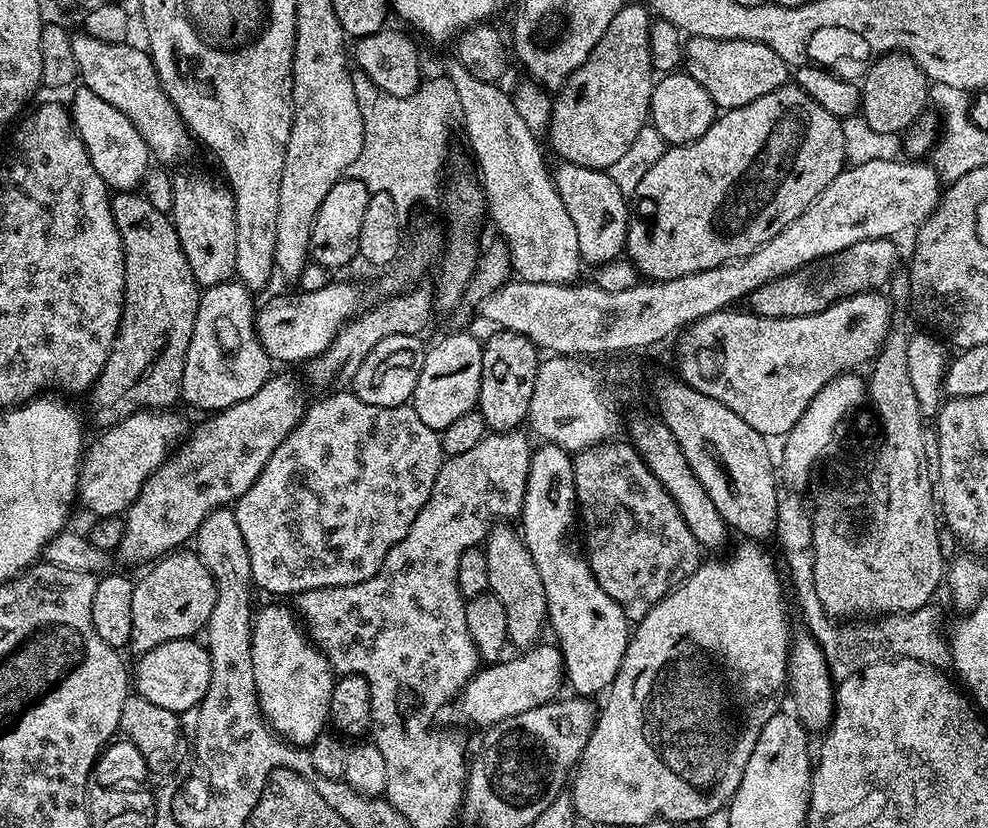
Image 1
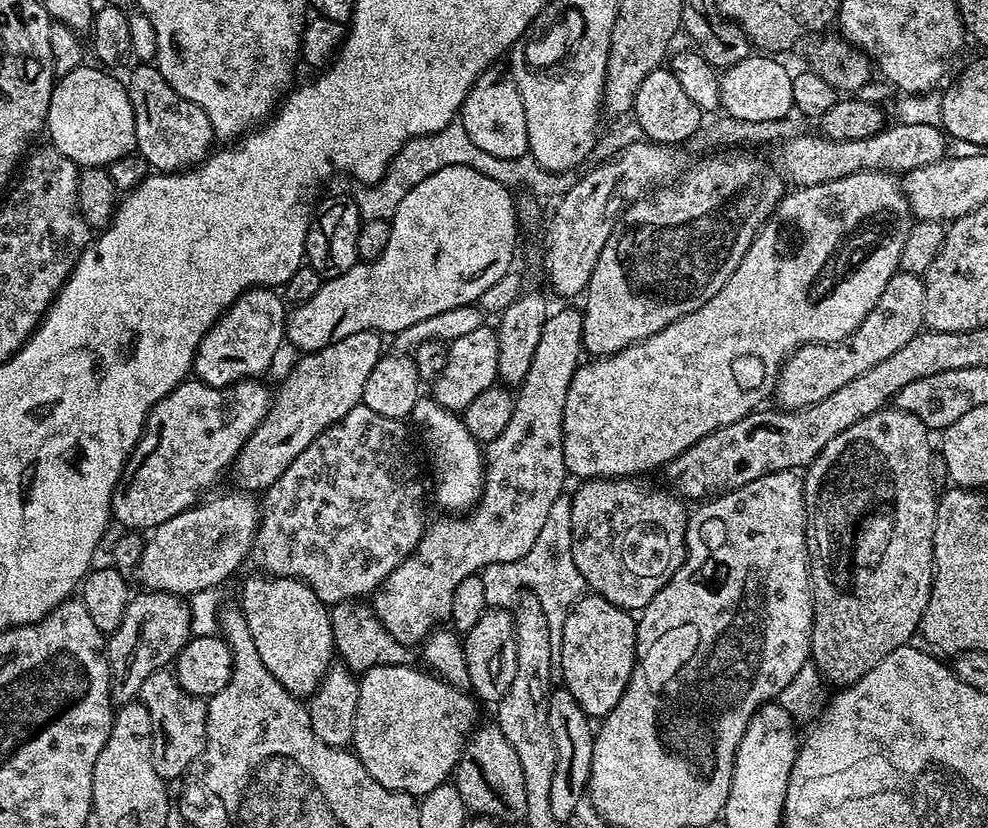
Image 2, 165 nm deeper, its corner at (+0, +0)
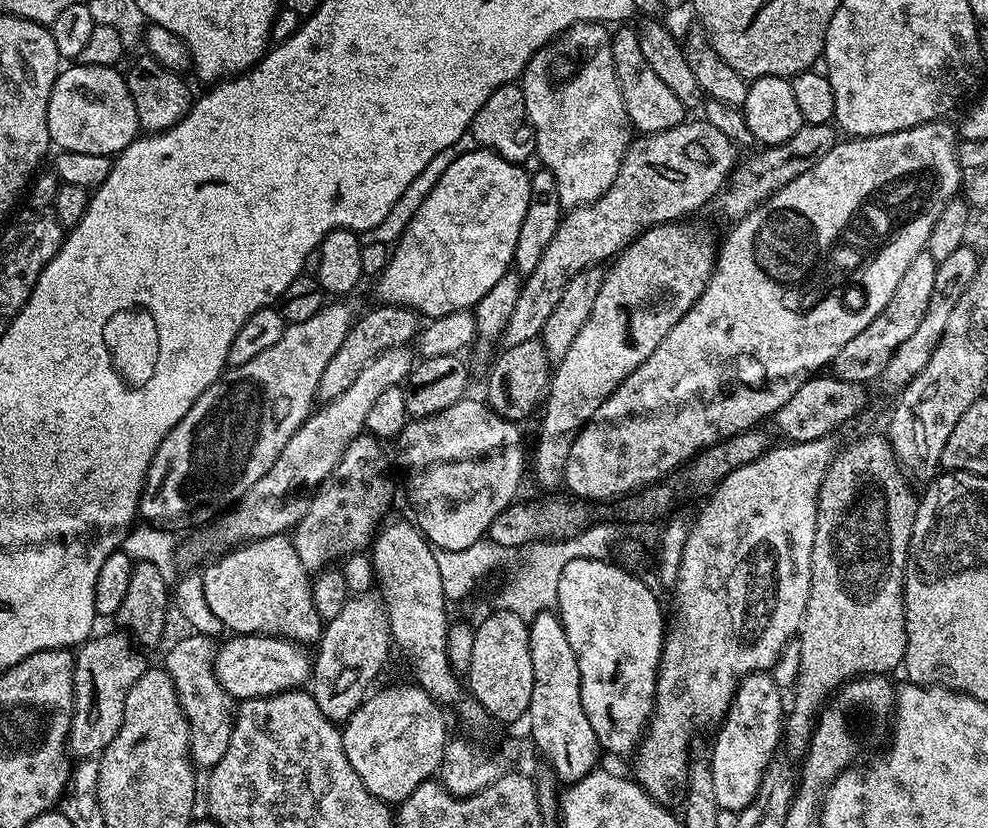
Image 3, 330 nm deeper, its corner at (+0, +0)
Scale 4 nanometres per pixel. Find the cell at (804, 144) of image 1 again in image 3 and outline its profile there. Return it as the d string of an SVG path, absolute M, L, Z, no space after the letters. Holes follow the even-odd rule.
M692 222L656 224L647 228L611 261L612 269L605 271L594 310L590 310L586 326L582 326L570 350L566 350L566 358L555 365L548 394L544 397L536 454L530 460L531 475L533 472L537 482L548 488L544 490L556 490L563 485L574 438L578 438L590 418L594 418L598 406L658 350L662 338L674 330L677 322L707 290L716 271L718 240L706 229L688 223Z

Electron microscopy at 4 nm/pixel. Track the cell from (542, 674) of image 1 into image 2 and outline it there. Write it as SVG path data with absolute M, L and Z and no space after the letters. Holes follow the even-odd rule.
M376 664L359 677L360 693L351 747L374 782L382 782L382 786L390 790L419 798L445 783L455 773L460 751L477 723L477 701L465 689L450 686L431 671L419 672L417 668L407 664Z

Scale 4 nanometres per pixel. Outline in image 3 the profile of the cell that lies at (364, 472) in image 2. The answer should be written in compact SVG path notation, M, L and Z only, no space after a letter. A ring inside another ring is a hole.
M371 434L355 436L346 446L334 470L308 500L306 514L297 522L295 528L291 529L290 539L302 566L307 568L309 573L316 574L327 569L333 563L331 560L336 560L339 556L360 552L363 548L365 551L385 523L389 515L387 512L392 508L392 476L388 473L388 456L383 447L385 448L385 445Z

